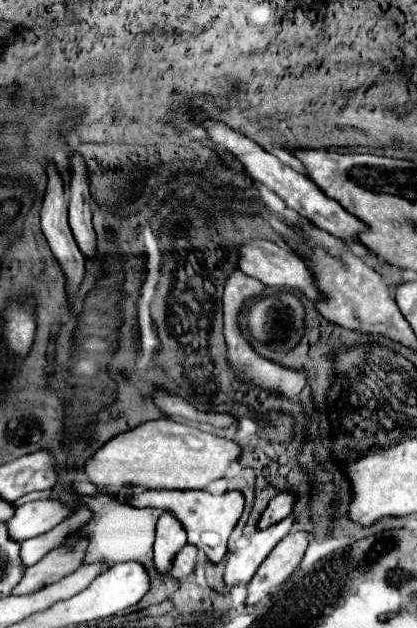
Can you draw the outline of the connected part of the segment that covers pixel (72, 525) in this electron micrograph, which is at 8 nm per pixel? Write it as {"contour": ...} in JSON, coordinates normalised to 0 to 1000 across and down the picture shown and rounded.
{"contour":[[[189,814],[175,823],[141,833],[137,839],[127,839],[118,849],[103,849],[94,855],[74,855],[74,858],[55,861],[50,865],[50,884],[46,884],[55,890],[55,903],[74,903],[79,896],[89,896],[122,874],[141,871],[170,849],[189,846],[204,833],[213,833],[213,826],[218,826],[213,814]]]}

